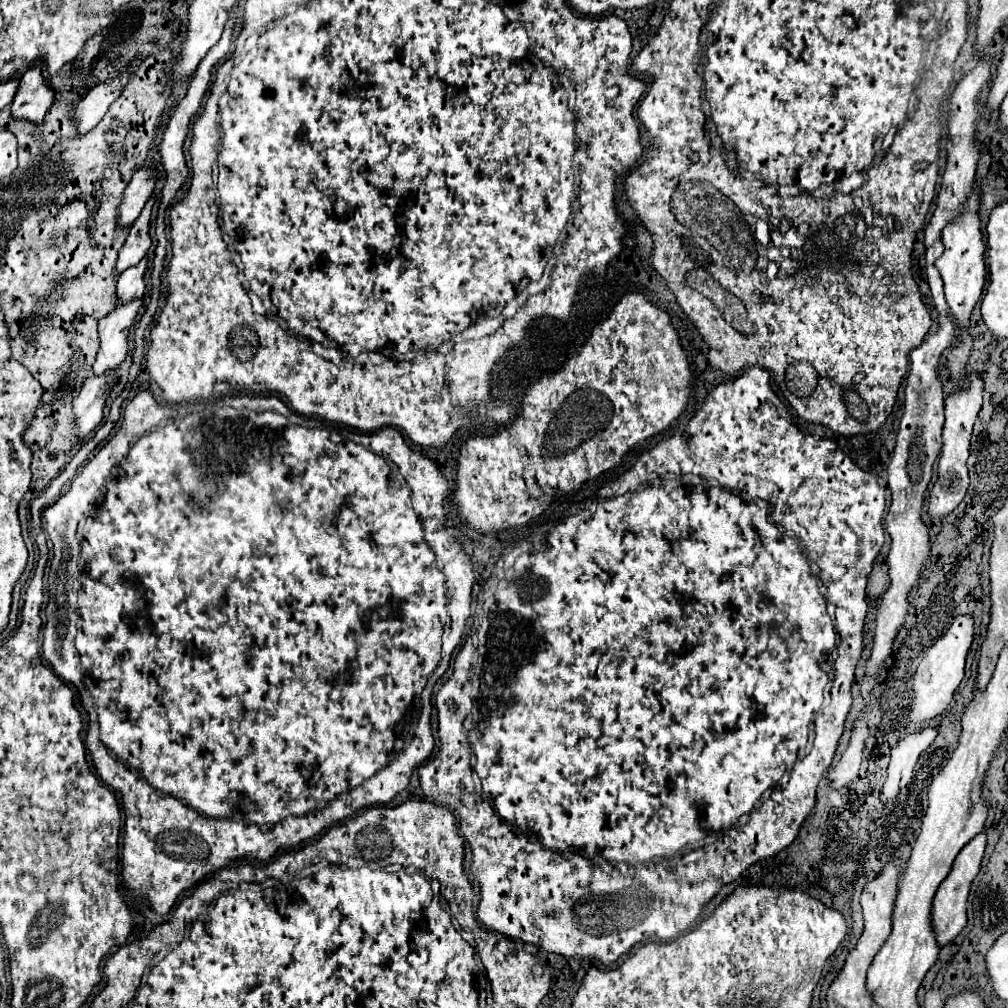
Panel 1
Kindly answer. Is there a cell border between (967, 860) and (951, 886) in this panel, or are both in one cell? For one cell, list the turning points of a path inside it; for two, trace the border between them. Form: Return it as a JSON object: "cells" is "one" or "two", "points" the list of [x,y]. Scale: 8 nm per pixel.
{"cells":"one","points":[[960,872]]}

